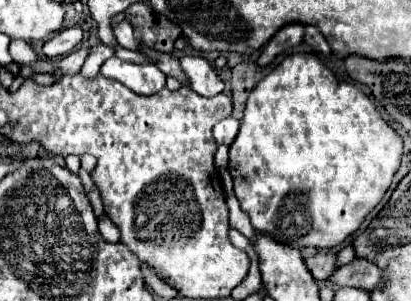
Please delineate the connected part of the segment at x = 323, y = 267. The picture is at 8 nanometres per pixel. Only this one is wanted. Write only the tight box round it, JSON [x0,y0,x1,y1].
[305,252,335,282]

